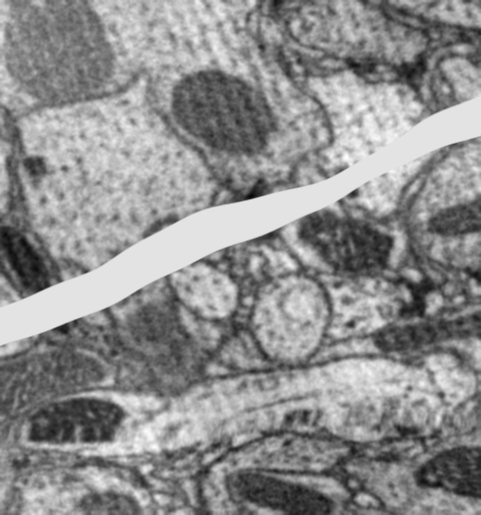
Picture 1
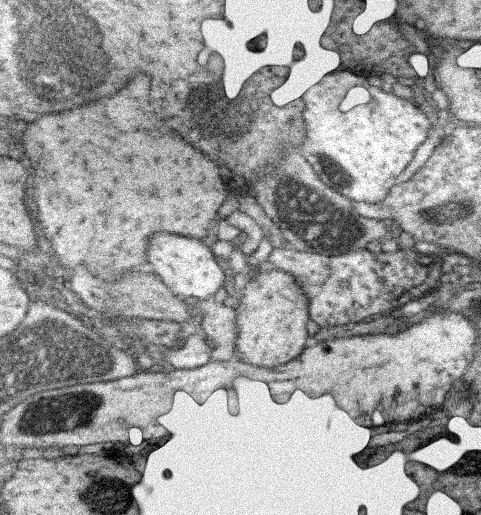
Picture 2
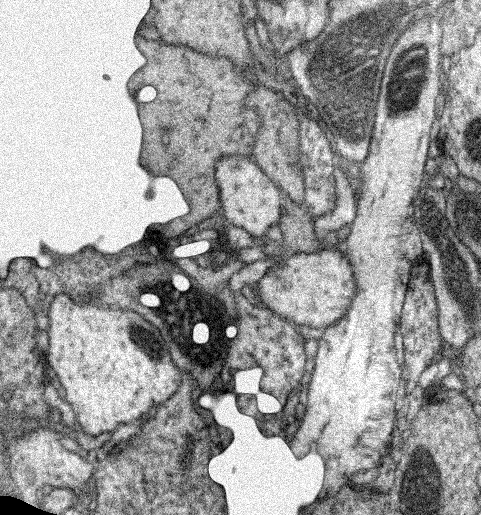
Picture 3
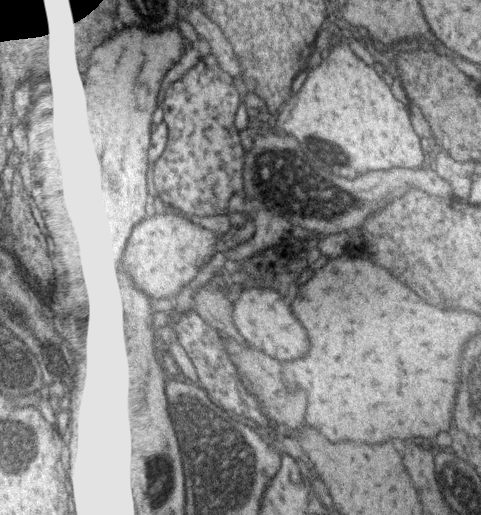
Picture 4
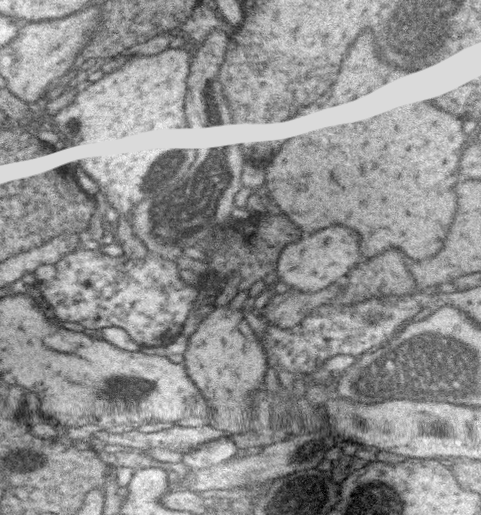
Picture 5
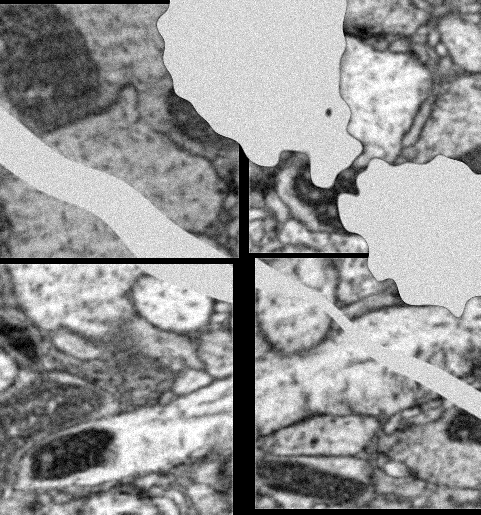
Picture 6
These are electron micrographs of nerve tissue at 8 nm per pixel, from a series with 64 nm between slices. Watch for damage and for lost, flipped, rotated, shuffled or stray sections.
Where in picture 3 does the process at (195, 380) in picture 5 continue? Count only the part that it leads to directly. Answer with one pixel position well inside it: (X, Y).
(314, 291)

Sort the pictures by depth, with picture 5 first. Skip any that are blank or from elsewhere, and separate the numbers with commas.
5, 4, 3, 2, 6, 1

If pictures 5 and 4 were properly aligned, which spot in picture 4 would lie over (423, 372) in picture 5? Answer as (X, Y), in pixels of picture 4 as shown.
(210, 454)

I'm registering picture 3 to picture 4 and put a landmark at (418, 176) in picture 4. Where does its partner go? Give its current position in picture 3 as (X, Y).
(60, 286)

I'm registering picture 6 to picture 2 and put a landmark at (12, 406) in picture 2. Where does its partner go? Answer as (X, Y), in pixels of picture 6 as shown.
(19, 455)

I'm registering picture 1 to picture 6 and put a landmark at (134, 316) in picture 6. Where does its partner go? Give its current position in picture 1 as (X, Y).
(162, 291)

